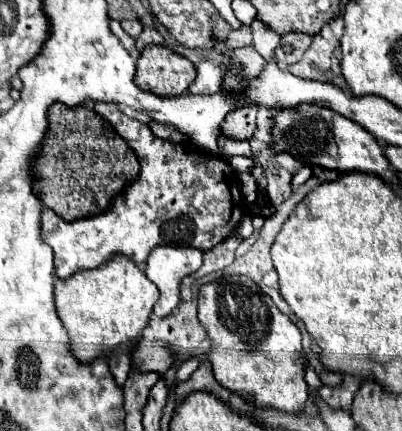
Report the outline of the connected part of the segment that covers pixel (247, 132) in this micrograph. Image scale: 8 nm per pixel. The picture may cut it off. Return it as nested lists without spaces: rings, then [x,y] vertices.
[[[236,106],[222,124],[222,134],[236,138],[236,140],[248,140],[252,138],[256,130],[256,106]]]

